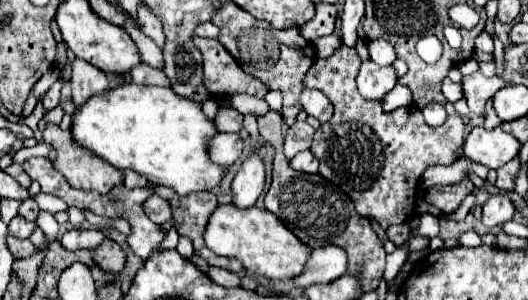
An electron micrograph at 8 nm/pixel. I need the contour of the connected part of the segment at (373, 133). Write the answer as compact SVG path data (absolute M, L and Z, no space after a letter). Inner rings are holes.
M341 45L329 59L315 59L307 71L305 87L323 91L335 107L333 135L319 135L319 151L313 151L313 155L321 161L319 175L345 189L361 215L377 219L387 229L415 215L419 179L429 165L457 161L457 151L463 147L463 121L453 113L443 125L429 127L413 105L383 113L379 101L367 101L359 95L355 85L359 65L357 51Z

